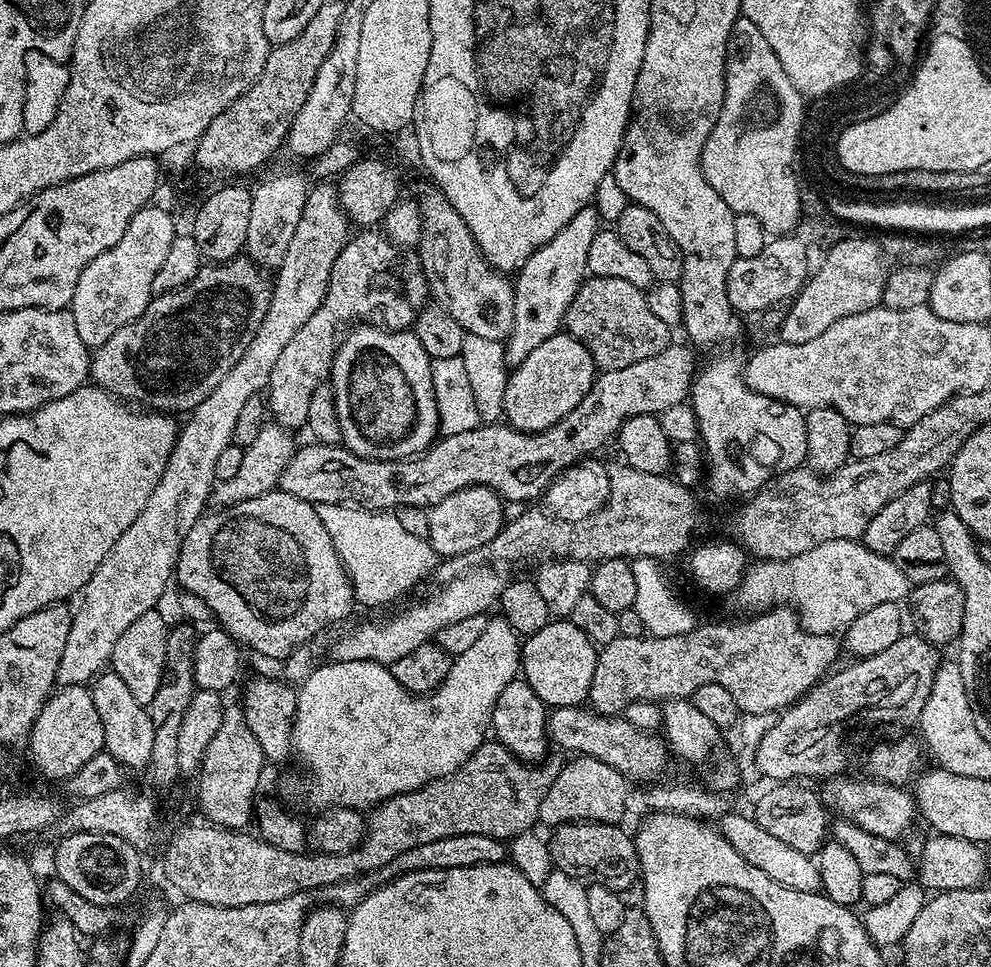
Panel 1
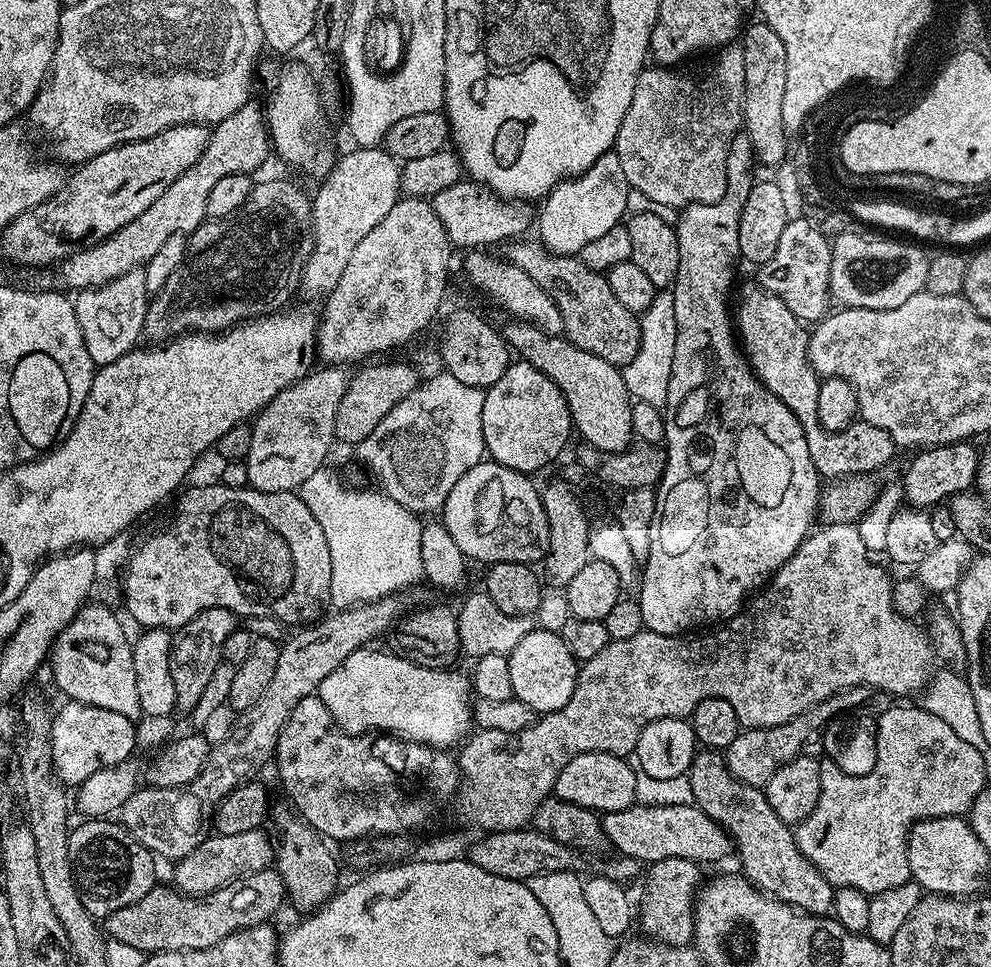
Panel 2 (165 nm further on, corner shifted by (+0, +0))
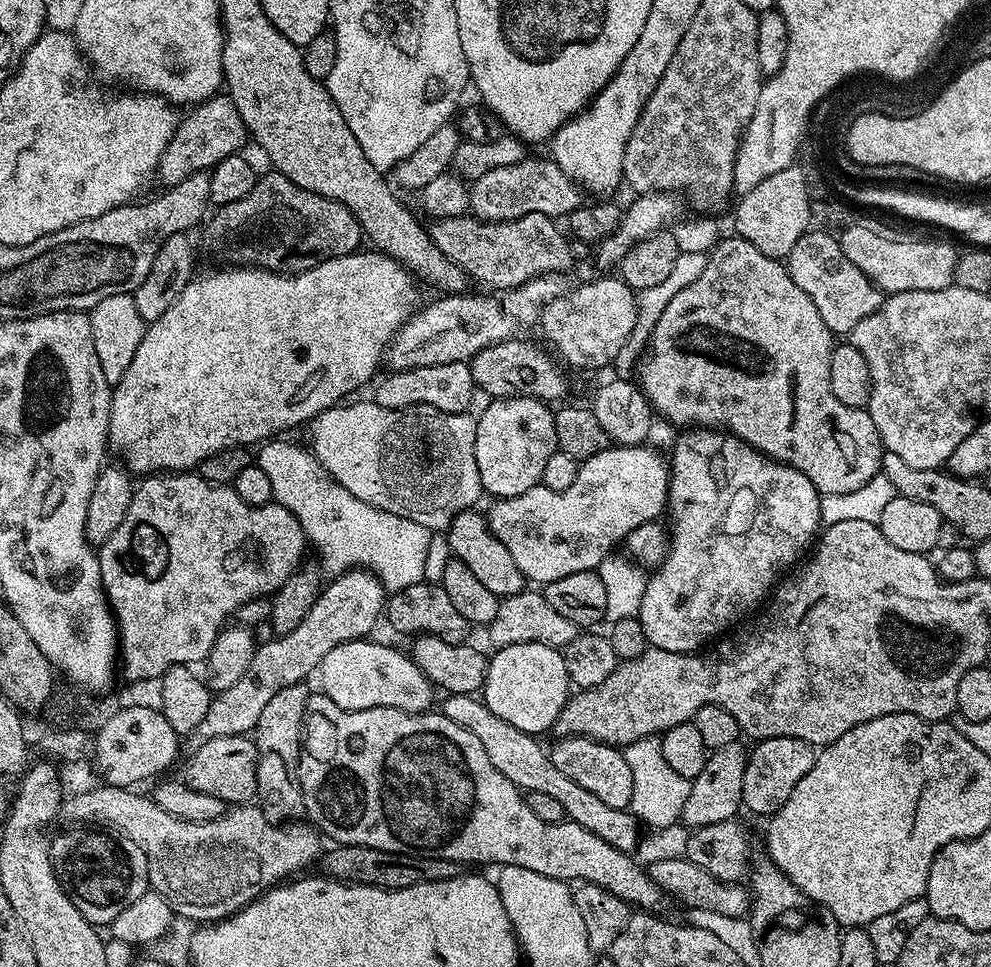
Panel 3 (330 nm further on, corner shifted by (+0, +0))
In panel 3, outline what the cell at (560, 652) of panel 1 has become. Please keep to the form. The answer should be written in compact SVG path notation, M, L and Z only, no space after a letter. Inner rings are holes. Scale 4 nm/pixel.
M515 644L491 653L484 675L482 699L494 715L518 726L518 730L541 734L555 725L570 699L570 681L561 649L545 644Z

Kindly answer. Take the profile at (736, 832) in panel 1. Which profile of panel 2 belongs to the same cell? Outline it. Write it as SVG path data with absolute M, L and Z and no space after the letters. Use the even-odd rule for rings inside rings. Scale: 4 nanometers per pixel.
M637 802L626 810L603 813L602 823L608 844L616 847L615 851L619 855L629 856L637 862L651 862L662 858L686 858L698 865L707 866L726 859L728 855L731 857L734 852L728 831L718 822L714 822L714 818L707 816L701 808L697 808L695 803L682 806L650 806Z

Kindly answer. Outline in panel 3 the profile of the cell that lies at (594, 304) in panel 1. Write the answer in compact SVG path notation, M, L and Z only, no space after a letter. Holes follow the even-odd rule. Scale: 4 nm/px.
M471 214L451 216L445 220L433 219L430 224L432 241L450 262L454 262L473 281L485 284L485 289L507 290L517 288L530 282L535 276L551 276L553 274L567 273L567 268L572 264L572 248L569 237L562 231L553 217L546 214L522 214L522 218L513 220L480 220Z

